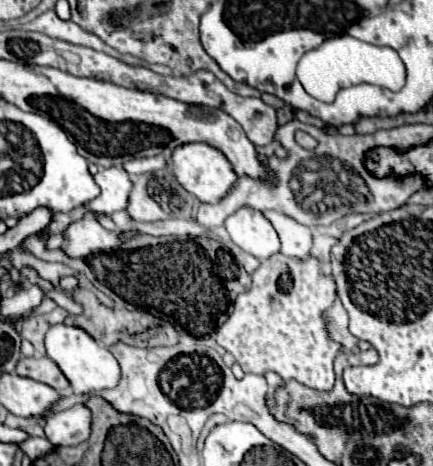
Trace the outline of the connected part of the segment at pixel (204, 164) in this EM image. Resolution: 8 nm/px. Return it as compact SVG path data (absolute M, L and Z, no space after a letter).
M188 142L186 146L178 146L174 150L174 154L170 156L170 164L172 164L174 176L182 184L182 188L186 188L190 194L194 194L196 198L200 198L202 202L208 202L208 204L214 204L220 198L224 198L236 182L236 174L232 170L230 162L226 160L226 156L220 150L216 150L204 142Z

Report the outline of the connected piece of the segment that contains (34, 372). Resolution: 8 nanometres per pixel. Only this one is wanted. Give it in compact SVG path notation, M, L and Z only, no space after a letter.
M46 356L44 358L20 358L16 366L16 374L44 382L56 390L66 390L70 386L62 370Z

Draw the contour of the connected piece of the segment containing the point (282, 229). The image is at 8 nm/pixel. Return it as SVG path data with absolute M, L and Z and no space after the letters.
M266 210L264 216L272 222L274 230L280 236L282 242L282 254L292 256L292 258L308 258L312 250L312 234L310 228L298 224L286 214Z

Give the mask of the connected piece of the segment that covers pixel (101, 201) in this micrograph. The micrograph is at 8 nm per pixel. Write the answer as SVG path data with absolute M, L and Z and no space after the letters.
M122 166L98 170L94 176L94 182L100 186L100 196L86 202L86 214L88 210L100 212L100 214L112 214L128 206L132 182L128 172Z

